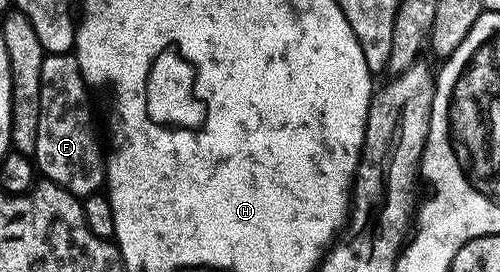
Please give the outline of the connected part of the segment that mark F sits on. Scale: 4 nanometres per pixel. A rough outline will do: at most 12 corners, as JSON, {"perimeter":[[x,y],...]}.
{"perimeter":[[74,52],[41,63],[33,160],[74,197],[100,192],[105,145]]}

